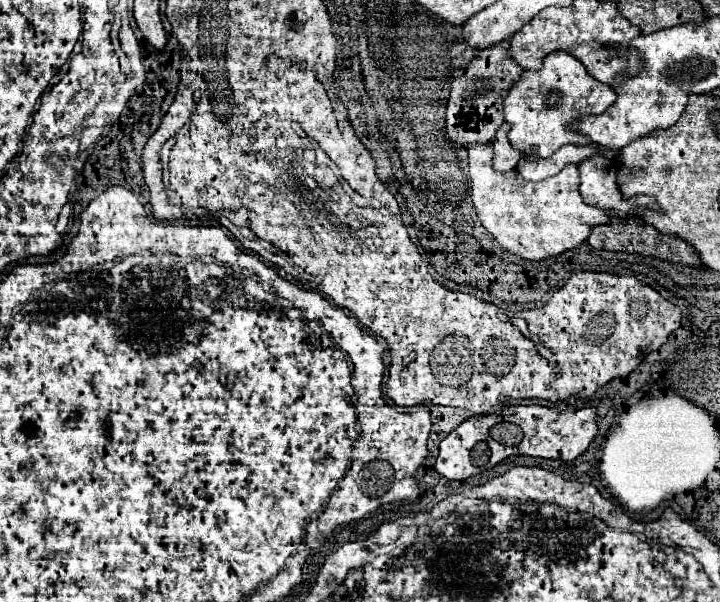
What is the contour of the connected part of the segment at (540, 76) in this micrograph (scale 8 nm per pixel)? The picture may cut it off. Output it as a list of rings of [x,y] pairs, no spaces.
[[[565,51],[549,53],[543,59],[539,71],[525,71],[515,85],[511,85],[505,101],[505,121],[511,125],[509,141],[523,155],[551,157],[561,145],[577,143],[587,145],[589,137],[583,137],[575,131],[569,131],[565,125],[571,119],[583,115],[599,115],[615,103],[615,91],[611,85],[605,85],[593,79],[581,61]]]

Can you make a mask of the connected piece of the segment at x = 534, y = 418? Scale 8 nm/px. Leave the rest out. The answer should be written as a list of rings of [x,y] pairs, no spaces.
[[[517,405],[513,411],[513,421],[521,431],[521,443],[517,445],[521,455],[529,457],[545,457],[545,459],[561,459],[561,461],[573,461],[579,457],[593,437],[597,435],[597,413],[593,407],[583,407],[577,411],[559,411],[559,409],[549,409],[549,407],[539,407],[539,405]]]

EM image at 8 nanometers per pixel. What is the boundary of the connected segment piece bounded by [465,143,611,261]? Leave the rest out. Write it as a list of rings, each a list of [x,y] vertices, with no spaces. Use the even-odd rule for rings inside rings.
[[[491,143],[469,147],[465,151],[465,169],[469,169],[471,203],[477,217],[507,253],[525,261],[545,261],[583,245],[593,227],[611,221],[607,211],[583,203],[579,193],[581,179],[575,165],[565,165],[557,175],[533,183],[525,181],[517,171],[497,173],[491,167],[491,155]]]

